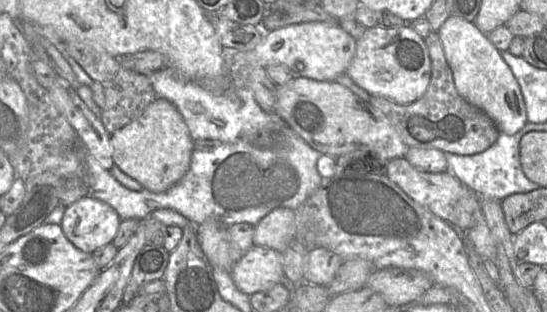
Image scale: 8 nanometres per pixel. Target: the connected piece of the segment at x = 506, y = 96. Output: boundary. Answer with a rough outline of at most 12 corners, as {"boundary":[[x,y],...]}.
{"boundary":[[473,22],[437,32],[458,94],[500,133],[528,122],[520,86]]}

